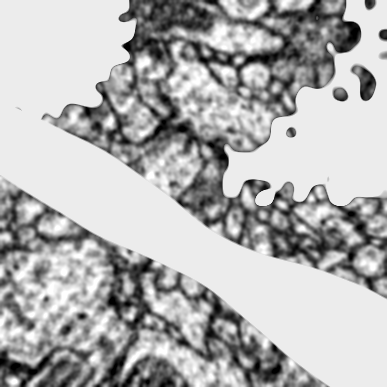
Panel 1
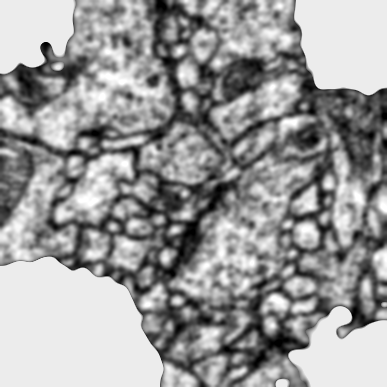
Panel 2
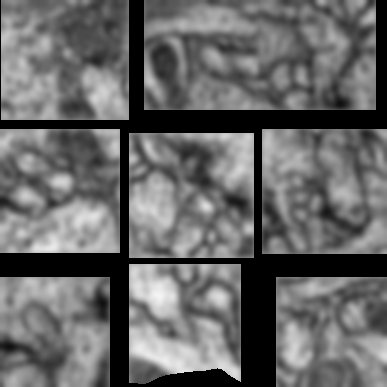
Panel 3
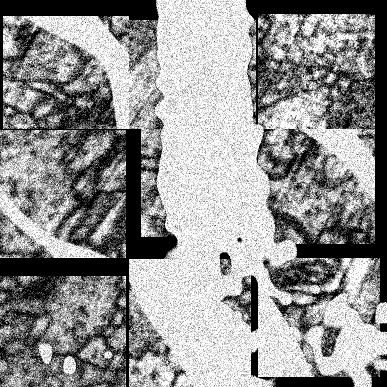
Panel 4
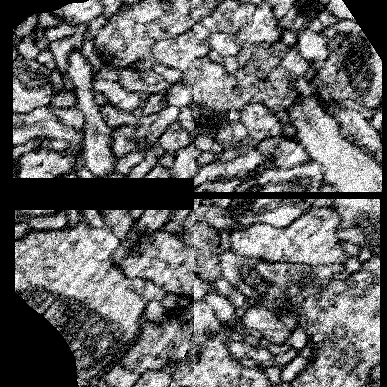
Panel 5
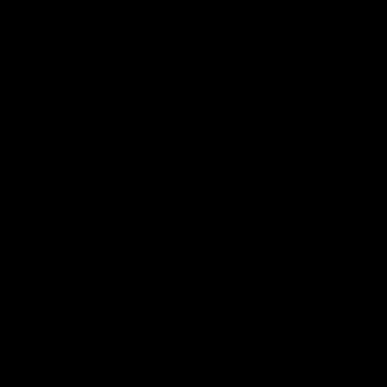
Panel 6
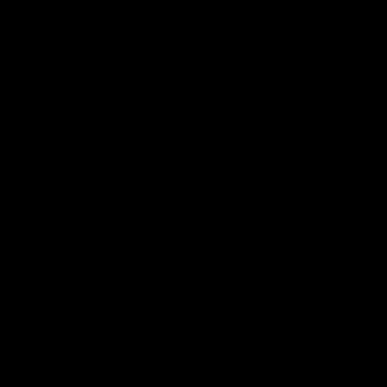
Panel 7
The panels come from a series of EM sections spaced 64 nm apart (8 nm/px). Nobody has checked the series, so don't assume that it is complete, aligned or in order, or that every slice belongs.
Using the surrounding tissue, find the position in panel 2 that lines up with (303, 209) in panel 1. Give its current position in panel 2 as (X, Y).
(165, 294)

